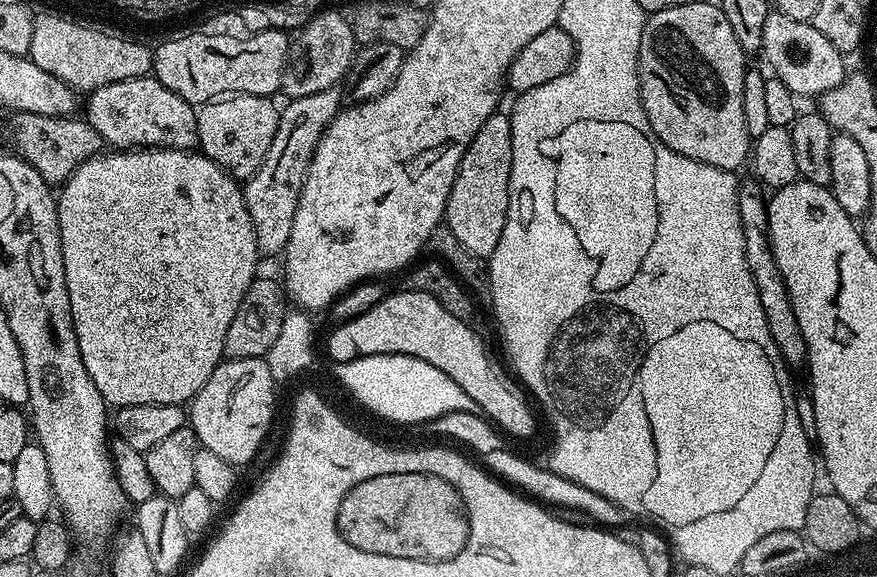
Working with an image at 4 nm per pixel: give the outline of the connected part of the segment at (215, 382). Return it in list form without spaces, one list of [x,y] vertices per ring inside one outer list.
[[[264,358],[221,360],[214,374],[206,378],[206,386],[190,402],[190,426],[199,447],[226,458],[234,466],[250,463],[272,428],[276,389],[278,384],[272,380]]]

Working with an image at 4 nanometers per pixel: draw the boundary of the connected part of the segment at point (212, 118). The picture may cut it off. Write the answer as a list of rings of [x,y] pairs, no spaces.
[[[229,94],[223,98],[208,101],[196,108],[198,126],[198,148],[214,163],[222,166],[237,182],[247,182],[262,166],[270,142],[278,130],[280,108],[270,96],[254,94]]]

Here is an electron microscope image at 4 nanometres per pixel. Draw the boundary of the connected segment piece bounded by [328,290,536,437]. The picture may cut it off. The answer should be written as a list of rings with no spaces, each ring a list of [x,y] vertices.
[[[401,290],[370,305],[353,320],[338,325],[328,336],[328,356],[335,363],[346,363],[370,355],[406,355],[422,359],[438,367],[447,377],[454,378],[474,398],[479,411],[501,433],[509,437],[530,435],[536,428],[536,416],[532,413],[533,405],[529,397],[523,391],[511,390],[506,385],[505,365],[500,365],[488,353],[487,346],[480,341],[472,326],[467,320],[454,318],[454,314],[438,302],[438,298]]]

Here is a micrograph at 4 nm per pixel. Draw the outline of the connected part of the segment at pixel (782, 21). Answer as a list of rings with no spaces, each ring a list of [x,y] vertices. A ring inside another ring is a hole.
[[[769,11],[766,23],[762,25],[762,46],[760,52],[766,63],[772,67],[771,75],[783,82],[798,98],[813,96],[819,98],[834,90],[844,81],[845,57],[807,20],[786,18],[786,14]]]

